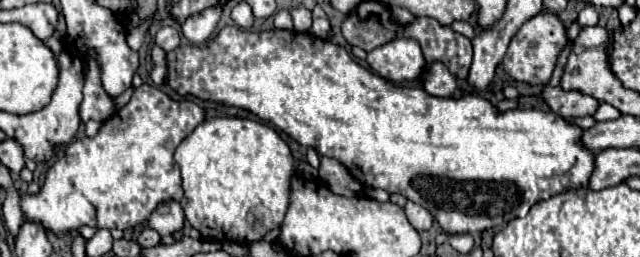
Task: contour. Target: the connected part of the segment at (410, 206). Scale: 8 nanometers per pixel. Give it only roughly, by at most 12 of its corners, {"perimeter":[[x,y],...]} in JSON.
{"perimeter":[[407,202],[405,216],[415,230],[431,228],[433,216],[423,206]]}

